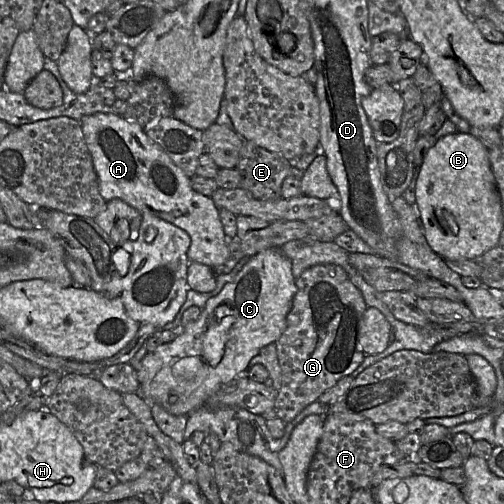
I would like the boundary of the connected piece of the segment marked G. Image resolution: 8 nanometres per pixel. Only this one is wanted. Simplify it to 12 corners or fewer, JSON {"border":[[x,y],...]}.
{"border":[[339,265],[295,283],[275,342],[285,424],[366,356]]}

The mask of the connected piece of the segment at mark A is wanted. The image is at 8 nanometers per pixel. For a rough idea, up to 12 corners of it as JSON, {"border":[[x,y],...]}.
{"border":[[80,123],[106,201],[184,230],[190,262],[229,250],[219,208],[141,125]]}

